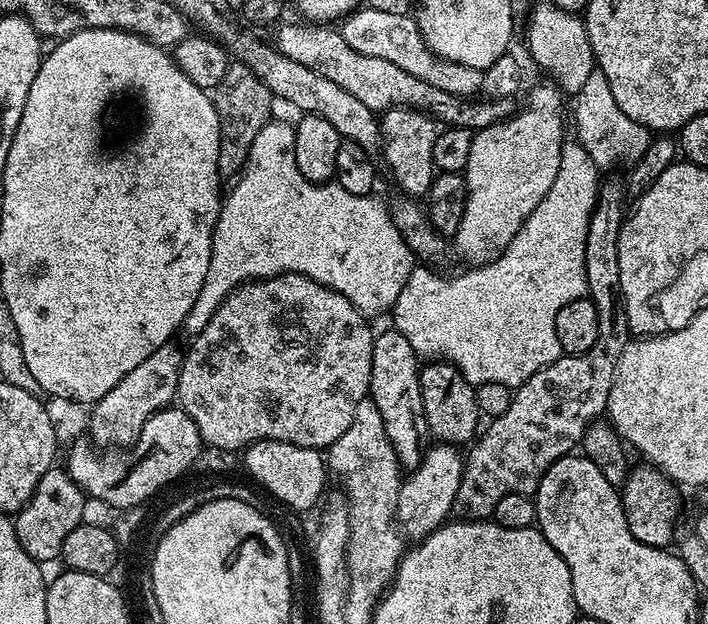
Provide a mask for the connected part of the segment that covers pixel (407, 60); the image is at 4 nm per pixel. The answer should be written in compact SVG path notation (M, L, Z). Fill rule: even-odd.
M361 6L339 21L338 30L342 38L346 38L346 43L358 50L358 54L370 54L370 58L386 58L386 62L394 62L394 66L401 67L406 73L446 93L464 99L477 97L481 93L484 71L434 55L421 38L415 17L409 13L402 15L394 10L388 9L387 12L384 8Z

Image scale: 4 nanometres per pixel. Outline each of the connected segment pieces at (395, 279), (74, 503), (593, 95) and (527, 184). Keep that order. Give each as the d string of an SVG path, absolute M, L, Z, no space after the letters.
M275 119L258 130L258 138L254 138L254 146L250 146L244 167L235 177L232 193L223 197L212 231L210 270L206 270L202 290L198 290L198 298L194 298L194 306L184 319L182 328L185 333L200 332L206 322L210 322L214 310L218 310L224 299L241 284L249 280L266 280L283 272L309 276L314 282L342 293L366 318L387 313L395 306L396 299L404 295L406 278L410 278L414 271L414 257L394 226L389 205L383 204L376 194L350 194L350 190L342 190L342 186L335 182L310 182L302 170L298 170L294 158L295 137L293 125Z
M54 466L46 470L38 486L34 486L34 494L14 516L16 537L22 550L26 550L26 554L30 554L30 558L34 558L37 562L52 559L55 561L70 530L85 523L84 503L86 503L84 491L69 478L63 467Z
M599 69L593 70L574 100L577 101L574 110L575 139L590 154L597 167L606 170L618 162L635 162L647 150L652 139L649 129L623 113L614 100L606 76Z
M547 83L548 84L536 84L533 86L532 93L528 96L528 105L526 105L525 108L523 105L519 111L509 116L507 120L502 121L501 124L495 124L489 128L479 129L479 131L477 131L472 137L470 156L462 173L464 177L464 185L468 191L468 197L466 198L460 228L456 231L454 237L454 243L456 243L457 250L460 251L461 258L469 260L467 262L469 265L479 266L481 264L488 264L494 258L498 258L502 254L502 250L506 250L506 246L510 246L514 234L518 234L522 222L526 222L528 215L536 206L538 206L540 201L543 199L543 196L546 194L546 190L550 190L550 186L554 184L554 177L558 174L558 162L562 158L562 150L566 143L566 137L564 137L564 101L566 100L555 83Z

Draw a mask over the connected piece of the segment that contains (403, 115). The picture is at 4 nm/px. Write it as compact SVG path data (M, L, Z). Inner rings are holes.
M390 108L379 117L380 138L382 141L382 160L388 163L392 171L392 180L400 187L399 191L409 198L427 197L434 169L432 167L432 154L436 133L437 121L426 112L416 108Z

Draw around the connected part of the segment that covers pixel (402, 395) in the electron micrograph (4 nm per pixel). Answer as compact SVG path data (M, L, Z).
M401 332L375 333L372 342L372 365L370 366L370 399L382 414L382 426L386 426L386 438L394 446L401 469L413 470L418 467L426 451L428 427L422 410L422 390L420 389L420 370L422 364L414 346L406 342Z

